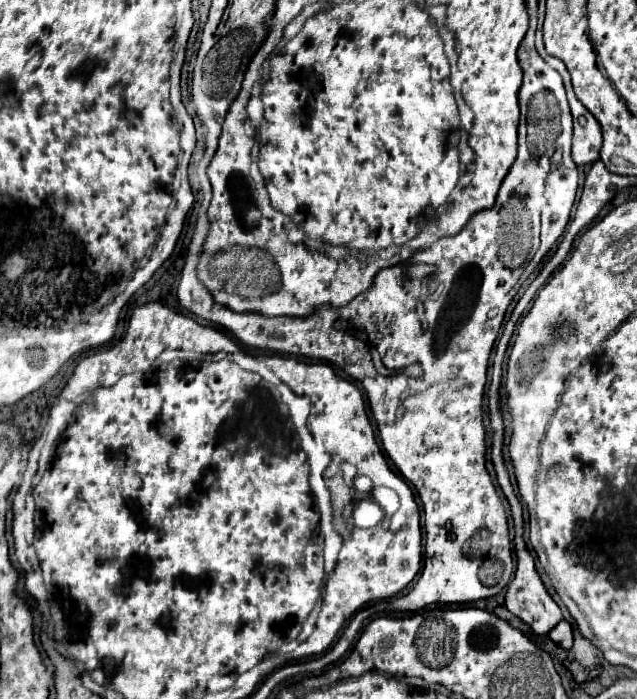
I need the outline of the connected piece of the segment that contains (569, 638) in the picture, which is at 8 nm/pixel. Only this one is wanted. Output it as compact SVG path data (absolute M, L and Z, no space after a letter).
M559 621L553 629L551 629L551 633L549 633L549 637L557 643L557 645L561 645L563 649L571 649L571 645L573 645L573 635L571 635L571 625L567 623L567 621Z

